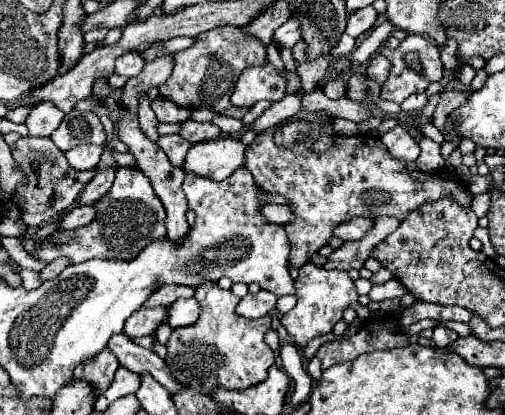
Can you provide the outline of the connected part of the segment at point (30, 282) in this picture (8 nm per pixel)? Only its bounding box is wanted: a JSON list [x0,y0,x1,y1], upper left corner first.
[17,268,41,290]

